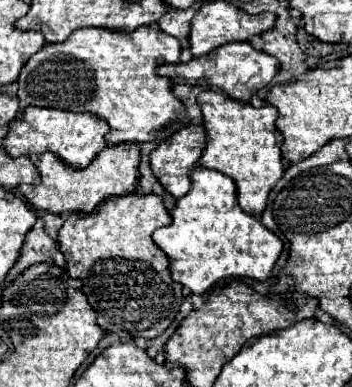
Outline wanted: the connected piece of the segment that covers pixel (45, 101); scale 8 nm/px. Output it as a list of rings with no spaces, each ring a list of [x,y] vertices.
[[[141,27],[131,33],[119,33],[109,29],[77,29],[69,39],[63,43],[47,43],[41,51],[37,51],[21,69],[17,77],[17,97],[21,107],[37,105],[37,107],[53,107],[77,113],[93,113],[103,117],[109,123],[107,143],[117,145],[125,141],[145,143],[151,141],[159,129],[169,125],[175,119],[183,119],[183,105],[171,93],[171,81],[167,77],[157,75],[157,65],[161,63],[177,63],[181,53],[181,45],[175,37],[155,29],[155,27]]]

